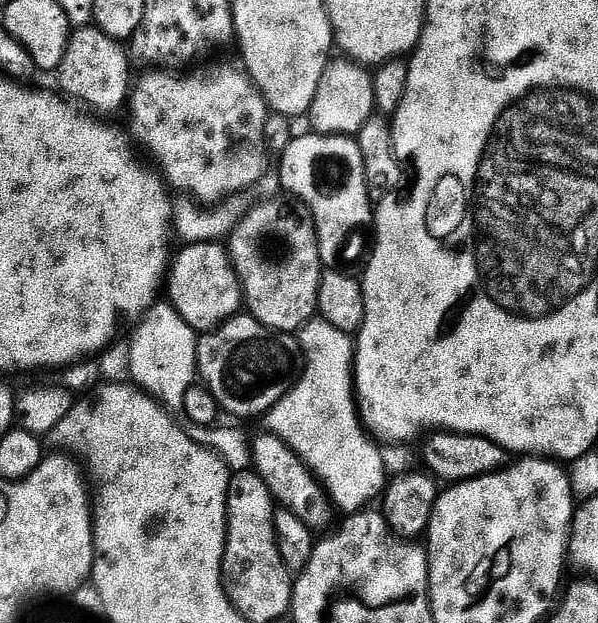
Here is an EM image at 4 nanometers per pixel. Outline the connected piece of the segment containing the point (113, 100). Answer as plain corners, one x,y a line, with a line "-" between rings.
79,26
72,31
71,40
67,44
58,73
59,84
68,97
76,101
84,100
95,108
119,108
122,104
124,107
128,103
129,85
133,80
130,67
128,49
120,41
107,36
99,27

